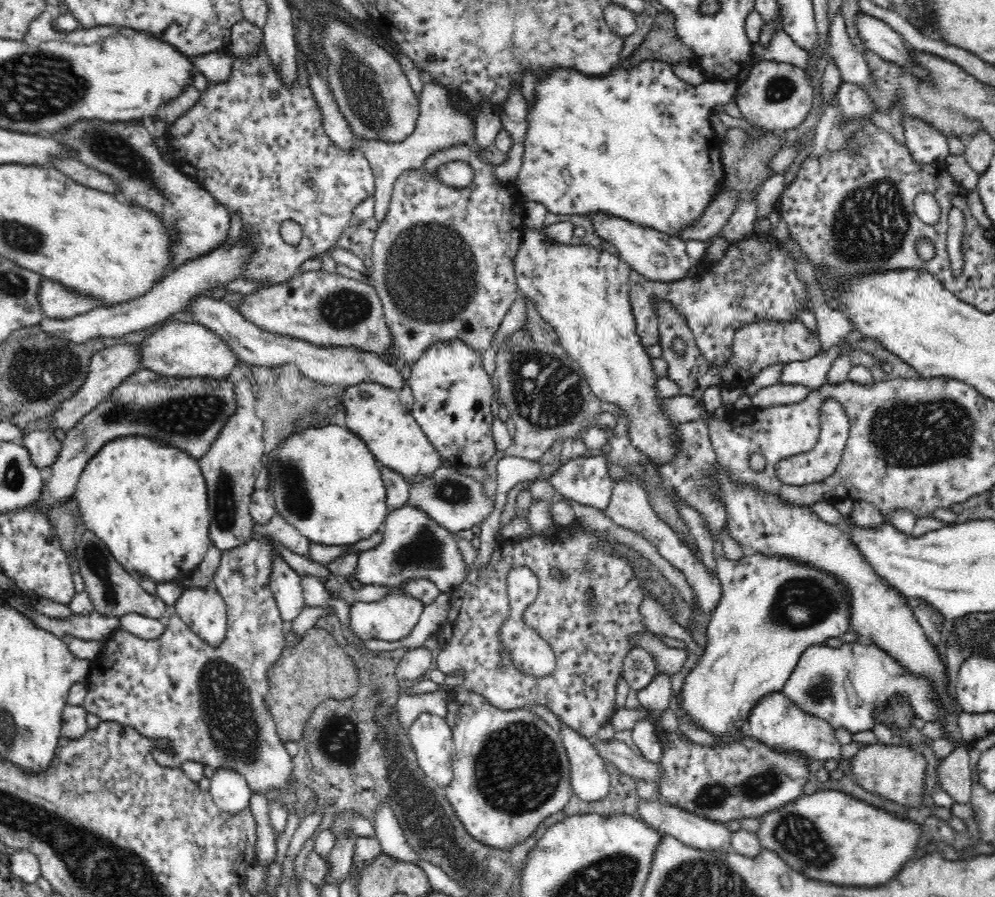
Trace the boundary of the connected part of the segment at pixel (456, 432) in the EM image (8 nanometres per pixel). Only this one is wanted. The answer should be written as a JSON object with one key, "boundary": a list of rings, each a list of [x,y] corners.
{"boundary":[[[460,341],[438,342],[411,365],[407,384],[414,396],[410,414],[448,465],[455,469],[479,468],[498,457],[498,445],[492,437],[492,402],[497,387],[484,370],[481,354]]]}

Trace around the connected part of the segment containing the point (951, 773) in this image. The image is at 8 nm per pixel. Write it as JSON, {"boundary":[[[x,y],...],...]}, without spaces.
{"boundary":[[[969,745],[958,746],[947,757],[938,761],[936,780],[954,803],[970,803],[973,782],[971,781]]]}

